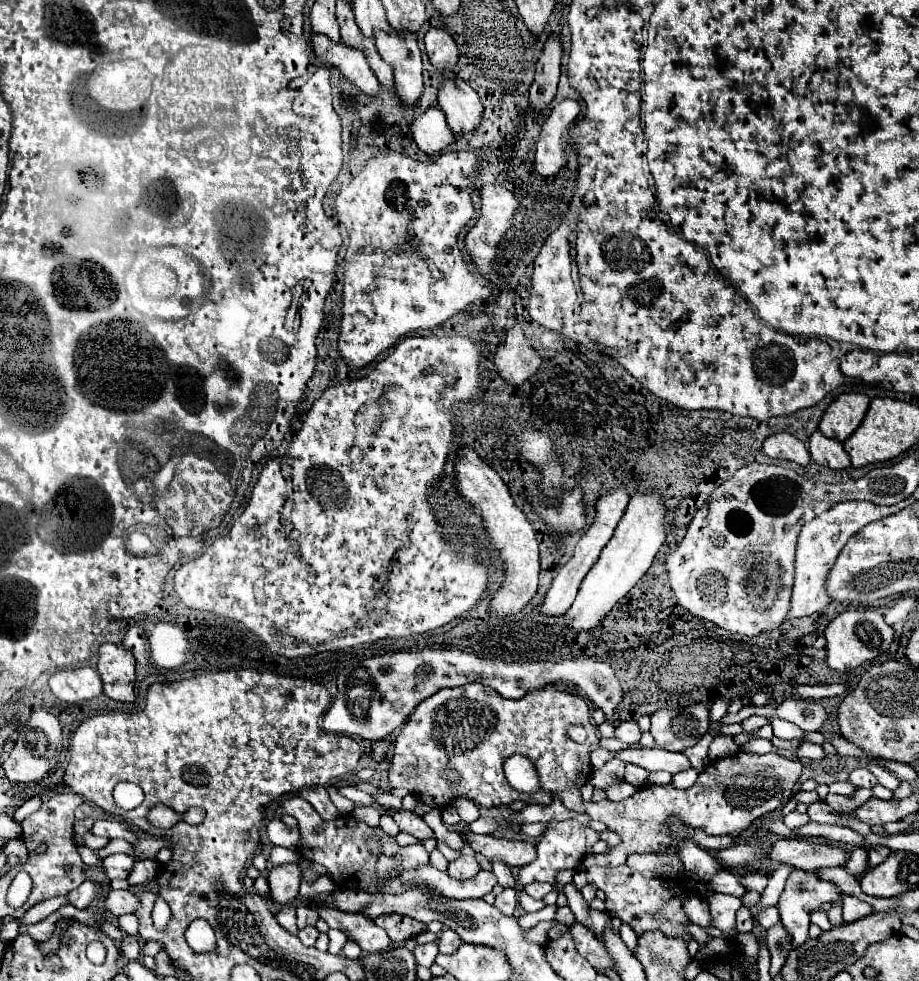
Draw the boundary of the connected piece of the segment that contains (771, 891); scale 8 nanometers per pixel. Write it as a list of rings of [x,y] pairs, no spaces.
[[[782,864],[768,877],[768,884],[762,892],[763,897],[757,905],[750,908],[753,917],[761,909],[777,904],[791,871],[790,865]]]

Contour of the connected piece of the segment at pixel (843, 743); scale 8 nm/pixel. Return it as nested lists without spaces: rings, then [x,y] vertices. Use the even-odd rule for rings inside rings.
[[[830,733],[830,739],[828,739],[828,741],[834,745],[834,749],[838,751],[838,755],[842,755],[842,757],[848,757],[848,755],[852,755],[852,757],[866,757],[866,753],[864,753],[862,749],[854,747],[852,743],[848,743],[848,741],[838,733]]]

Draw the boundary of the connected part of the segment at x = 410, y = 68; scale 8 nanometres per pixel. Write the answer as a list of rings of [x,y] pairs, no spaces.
[[[392,29],[390,33],[374,33],[378,53],[392,65],[396,91],[402,103],[414,105],[422,95],[422,59],[416,35],[406,29]]]

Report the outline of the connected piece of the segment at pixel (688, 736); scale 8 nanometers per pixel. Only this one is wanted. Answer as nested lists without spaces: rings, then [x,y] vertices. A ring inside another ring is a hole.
[[[706,703],[688,705],[682,709],[660,709],[652,715],[650,733],[658,747],[666,751],[684,751],[694,747],[708,731]]]

